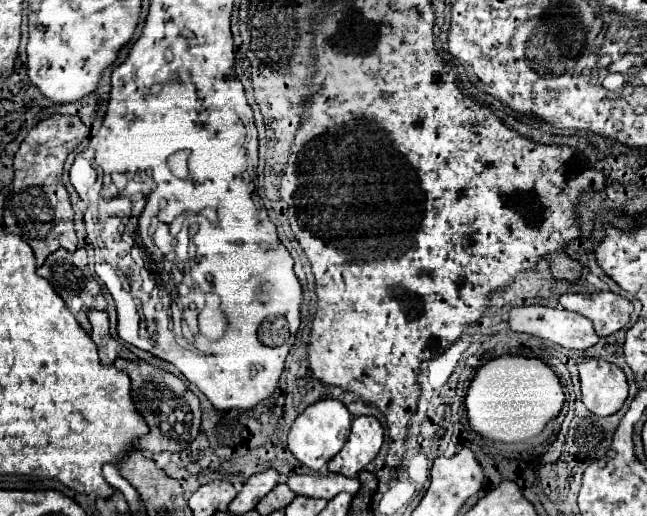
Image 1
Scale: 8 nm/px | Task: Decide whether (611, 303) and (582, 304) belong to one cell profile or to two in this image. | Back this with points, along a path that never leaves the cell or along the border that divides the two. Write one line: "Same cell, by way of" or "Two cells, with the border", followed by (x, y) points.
Same cell, by way of (597, 314)

